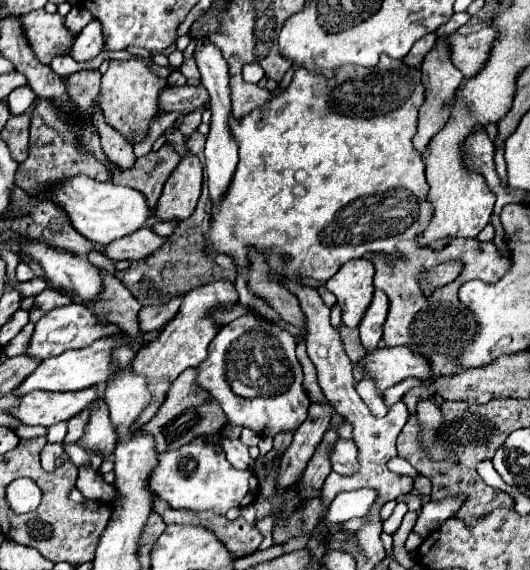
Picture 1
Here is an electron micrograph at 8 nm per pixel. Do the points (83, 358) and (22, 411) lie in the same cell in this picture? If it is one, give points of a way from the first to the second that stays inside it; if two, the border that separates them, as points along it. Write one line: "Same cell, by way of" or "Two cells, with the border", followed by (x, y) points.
Two cells, with the border (19, 398), (35, 390), (74, 392), (87, 389), (88, 387), (100, 386)

